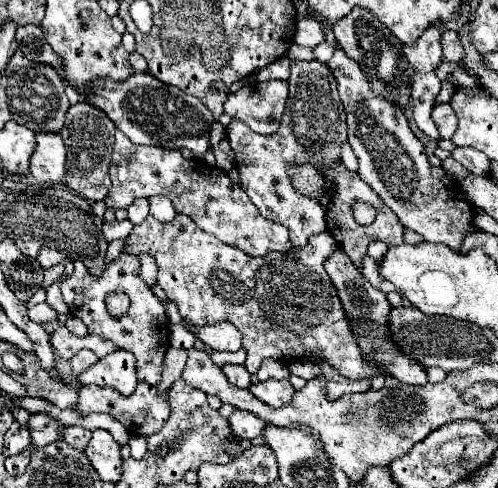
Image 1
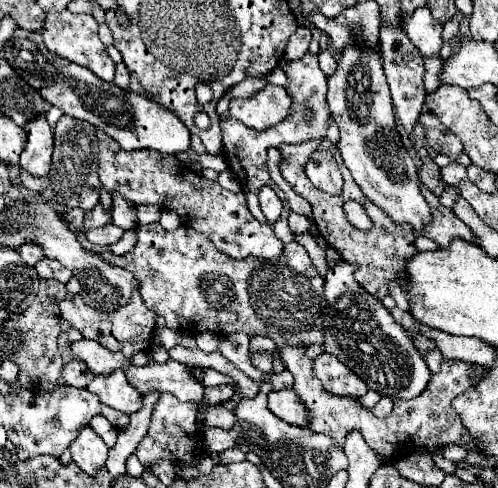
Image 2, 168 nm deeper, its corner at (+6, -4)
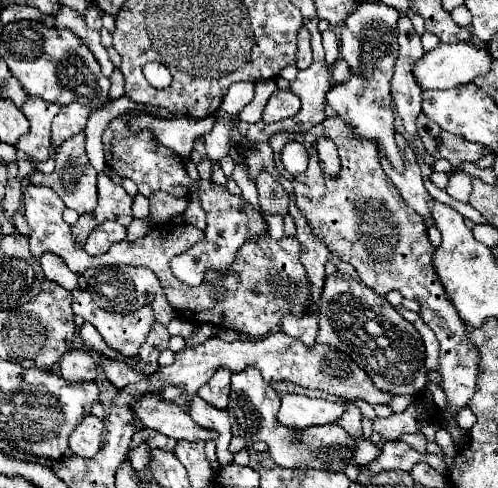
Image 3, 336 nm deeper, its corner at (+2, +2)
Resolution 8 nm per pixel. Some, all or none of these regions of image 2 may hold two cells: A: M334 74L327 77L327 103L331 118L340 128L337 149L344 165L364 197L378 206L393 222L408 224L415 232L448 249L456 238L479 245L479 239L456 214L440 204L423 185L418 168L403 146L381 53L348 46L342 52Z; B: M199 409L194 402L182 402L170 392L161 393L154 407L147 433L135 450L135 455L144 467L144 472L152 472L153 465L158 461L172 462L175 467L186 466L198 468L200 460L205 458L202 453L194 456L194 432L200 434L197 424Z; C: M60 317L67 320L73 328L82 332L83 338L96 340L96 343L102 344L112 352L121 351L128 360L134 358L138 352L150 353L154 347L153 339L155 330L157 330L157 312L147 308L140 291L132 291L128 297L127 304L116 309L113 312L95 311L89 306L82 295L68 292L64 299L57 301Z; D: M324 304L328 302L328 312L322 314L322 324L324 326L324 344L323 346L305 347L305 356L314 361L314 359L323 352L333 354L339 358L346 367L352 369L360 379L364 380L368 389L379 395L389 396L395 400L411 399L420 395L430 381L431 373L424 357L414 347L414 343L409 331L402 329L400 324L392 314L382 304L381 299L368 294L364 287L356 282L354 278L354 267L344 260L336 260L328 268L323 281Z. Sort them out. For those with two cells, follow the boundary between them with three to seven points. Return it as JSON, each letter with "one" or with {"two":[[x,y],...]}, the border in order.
{"A":{"two":[[423,185],[420,190],[429,205],[432,218],[431,223],[423,229],[423,234]]},"B":"one","C":"one","D":"one"}

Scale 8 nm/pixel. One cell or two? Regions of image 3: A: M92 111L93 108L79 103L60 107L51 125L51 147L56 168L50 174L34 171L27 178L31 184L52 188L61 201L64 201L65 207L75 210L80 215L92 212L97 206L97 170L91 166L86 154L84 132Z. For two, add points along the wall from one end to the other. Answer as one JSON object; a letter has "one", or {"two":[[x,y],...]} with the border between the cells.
{"A":{"two":[[83,131],[68,137],[54,152]]}}

